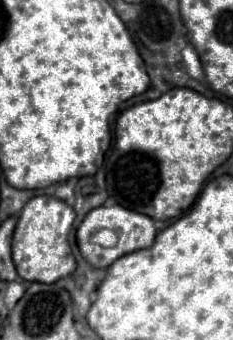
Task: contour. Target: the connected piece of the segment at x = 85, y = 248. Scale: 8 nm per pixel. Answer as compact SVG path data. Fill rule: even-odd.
M111 205L111 207L97 207L93 211L87 213L87 217L83 219L83 223L77 229L77 245L81 255L85 257L85 261L97 269L105 269L109 267L115 259L139 251L139 249L147 249L153 245L157 237L157 229L151 217L129 211L121 205ZM107 229L107 239L99 239L103 237L103 231Z

